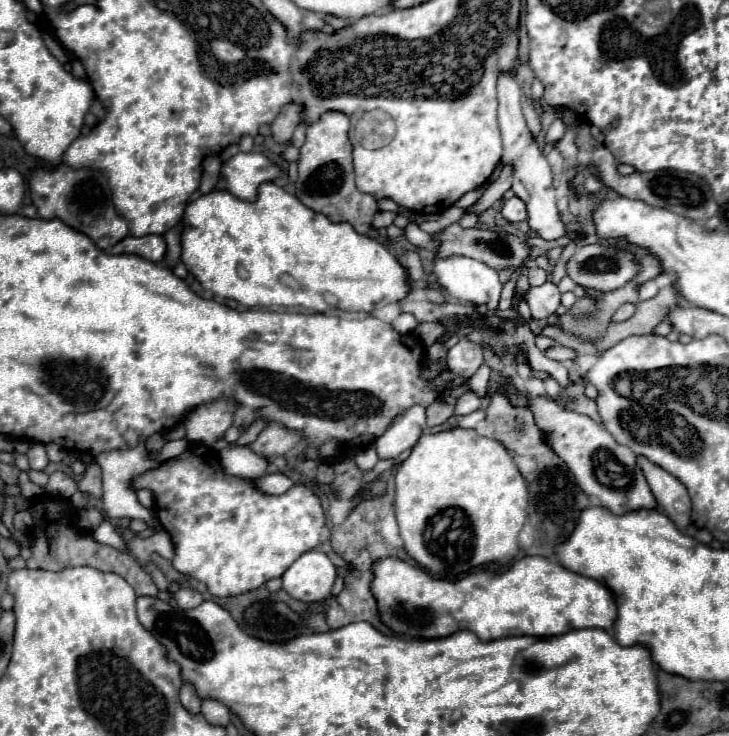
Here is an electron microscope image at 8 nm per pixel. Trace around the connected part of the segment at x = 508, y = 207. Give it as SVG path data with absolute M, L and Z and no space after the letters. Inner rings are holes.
M517 196L505 200L505 206L501 210L501 214L509 220L509 222L521 222L527 218L527 208L525 202L521 202Z

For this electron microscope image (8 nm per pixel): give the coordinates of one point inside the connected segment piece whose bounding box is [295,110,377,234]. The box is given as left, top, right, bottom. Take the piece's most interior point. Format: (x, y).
(325, 184)

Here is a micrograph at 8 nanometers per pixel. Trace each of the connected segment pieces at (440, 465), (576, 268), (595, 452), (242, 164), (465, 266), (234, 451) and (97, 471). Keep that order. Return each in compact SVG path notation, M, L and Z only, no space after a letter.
M453 428L453 430L445 430L445 432L437 432L437 434L423 434L419 438L419 442L413 446L409 458L397 468L397 476L395 476L395 516L397 516L399 532L401 532L401 538L405 542L407 554L421 568L427 568L429 574L433 574L441 580L455 582L473 568L481 568L481 566L487 566L487 564L509 564L515 558L515 554L519 552L517 538L519 538L519 532L525 524L525 516L527 516L527 484L525 484L523 476L519 474L517 466L513 464L513 458L507 452L507 448L497 440L477 438L477 436L473 436L473 430L465 430L465 428Z
M589 244L579 248L573 258L567 262L567 274L583 288L591 288L597 292L611 292L627 282L631 282L639 272L639 260L633 252L617 246L605 246L605 244Z
M515 390L509 392L509 400L515 406L529 404L535 412L537 426L543 432L551 432L551 438L547 444L555 450L555 454L573 470L573 476L577 478L577 484L585 494L597 498L603 508L611 510L613 514L627 514L635 510L651 510L657 508L657 500L653 498L653 492L649 490L649 484L645 482L645 476L641 474L641 468L637 466L637 456L627 446L621 446L615 442L615 438L605 430L603 424L593 422L589 416L575 414L569 410L563 410L557 402L549 398L521 398Z
M239 152L221 168L227 180L227 190L247 202L257 200L259 186L283 176L283 170L261 152Z
M435 258L433 276L447 290L447 294L451 294L453 298L457 298L461 302L487 306L489 312L495 312L497 306L499 306L503 282L499 280L499 272L489 268L489 266L485 266L483 262L477 262L473 258L447 258L447 260Z
M221 440L221 442L217 442L215 450L221 452L219 456L221 456L225 474L243 478L243 480L251 480L251 482L265 476L267 460L257 458L257 454L253 454L247 446L231 446L225 440Z
M91 462L85 470L85 478L79 480L79 491L100 499L103 495L103 478L101 478L101 468L97 462Z

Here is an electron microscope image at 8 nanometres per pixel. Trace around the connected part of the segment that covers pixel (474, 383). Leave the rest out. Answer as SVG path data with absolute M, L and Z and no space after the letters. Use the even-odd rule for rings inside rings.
M480 367L477 372L469 379L470 388L476 392L479 397L487 395L490 383L491 369L489 367Z

